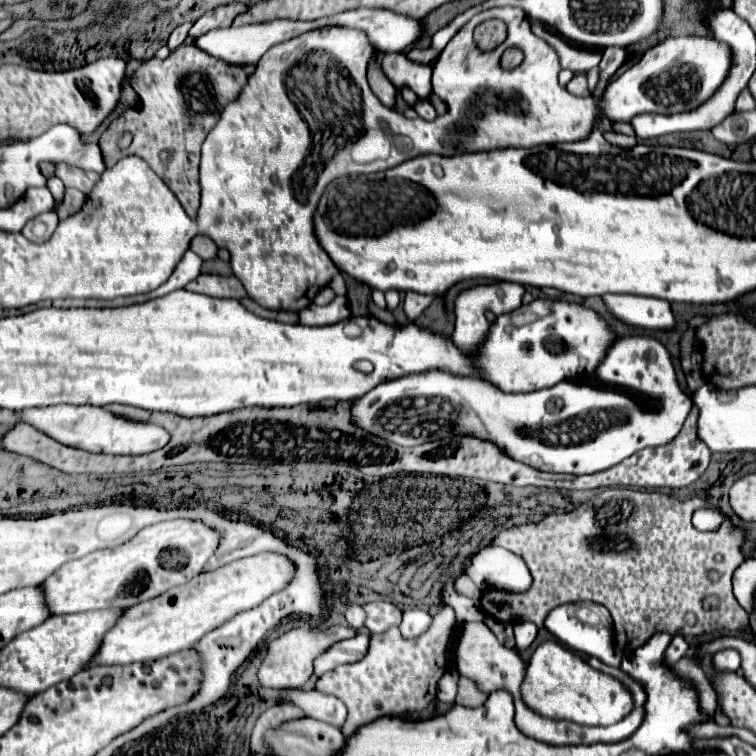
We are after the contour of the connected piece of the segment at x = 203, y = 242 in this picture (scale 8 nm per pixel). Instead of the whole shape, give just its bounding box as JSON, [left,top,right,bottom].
[190,236,218,260]

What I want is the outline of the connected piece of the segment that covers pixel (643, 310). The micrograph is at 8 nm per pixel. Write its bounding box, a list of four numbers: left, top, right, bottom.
[602,294,676,332]

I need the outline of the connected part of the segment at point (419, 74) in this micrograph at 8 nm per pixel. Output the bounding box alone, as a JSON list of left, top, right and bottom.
[382,54,432,98]

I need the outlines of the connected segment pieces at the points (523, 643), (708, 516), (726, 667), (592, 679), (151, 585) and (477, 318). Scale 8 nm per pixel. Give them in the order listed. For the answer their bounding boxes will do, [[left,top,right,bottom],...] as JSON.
[[514,622,538,650],[692,508,726,532],[712,650,740,672],[522,642,632,726],[40,520,218,616],[454,282,524,354]]

